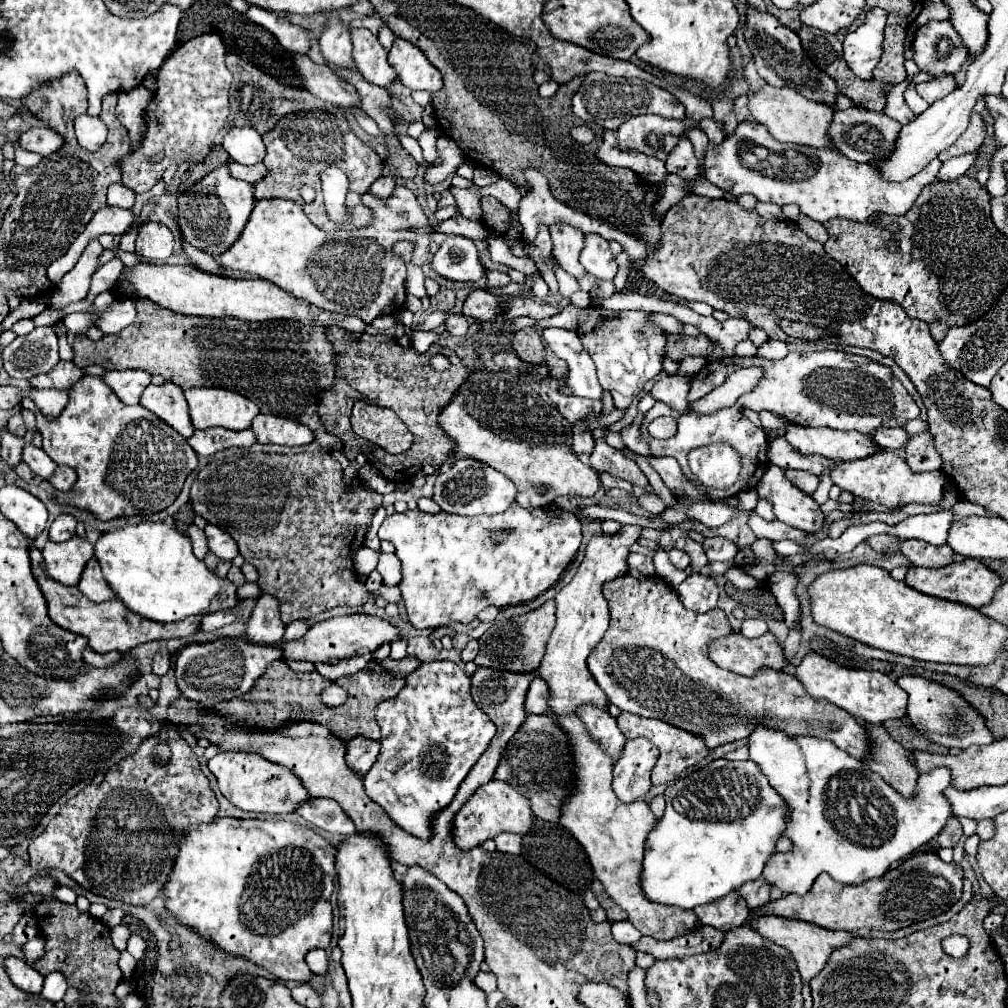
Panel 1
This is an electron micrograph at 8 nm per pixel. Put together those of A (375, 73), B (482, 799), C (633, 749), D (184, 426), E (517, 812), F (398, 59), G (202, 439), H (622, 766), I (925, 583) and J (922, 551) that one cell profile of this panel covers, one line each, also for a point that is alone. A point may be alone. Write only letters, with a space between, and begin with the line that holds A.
A
B E
C H
D
F
G
I
J

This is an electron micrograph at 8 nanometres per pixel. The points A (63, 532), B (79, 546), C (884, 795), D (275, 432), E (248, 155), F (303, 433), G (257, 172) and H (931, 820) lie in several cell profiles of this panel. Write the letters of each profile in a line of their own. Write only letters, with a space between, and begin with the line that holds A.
A
B
C H
D F
E
G

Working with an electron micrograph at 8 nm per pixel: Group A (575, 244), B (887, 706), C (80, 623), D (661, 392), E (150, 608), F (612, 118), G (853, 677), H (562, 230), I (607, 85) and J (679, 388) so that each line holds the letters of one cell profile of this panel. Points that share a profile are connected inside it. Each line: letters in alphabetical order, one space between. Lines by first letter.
A H
B G
C
D J
E
F I

